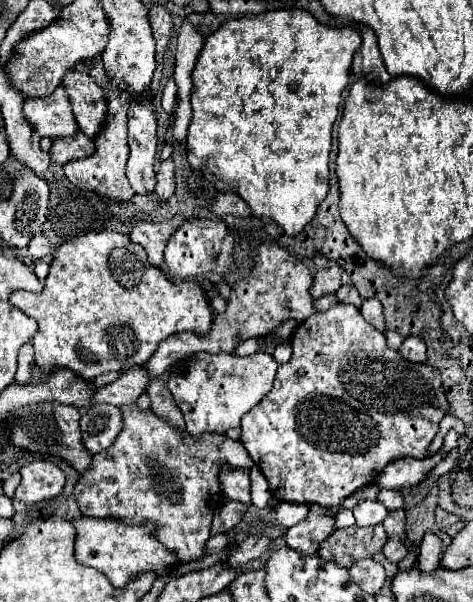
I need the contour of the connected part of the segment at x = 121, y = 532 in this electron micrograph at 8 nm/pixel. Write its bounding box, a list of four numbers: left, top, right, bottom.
[71,518,173,586]

